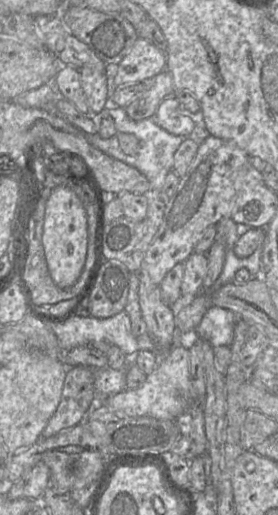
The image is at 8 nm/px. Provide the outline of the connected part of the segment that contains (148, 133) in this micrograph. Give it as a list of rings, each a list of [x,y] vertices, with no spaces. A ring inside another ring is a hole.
[[[110,105],[99,114],[109,115],[113,119],[116,132],[108,139],[102,138],[97,133],[87,135],[89,142],[100,151],[139,170],[149,180],[152,190],[160,190],[167,174],[173,168],[175,152],[188,136],[167,132],[156,123],[154,118],[134,121],[127,115],[124,108],[117,106]]]

